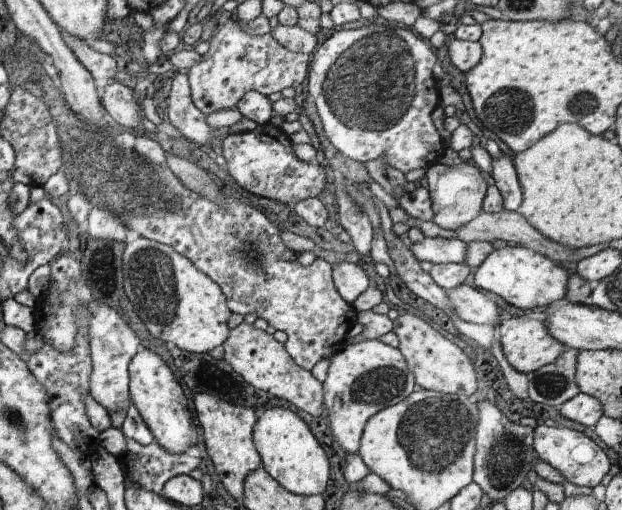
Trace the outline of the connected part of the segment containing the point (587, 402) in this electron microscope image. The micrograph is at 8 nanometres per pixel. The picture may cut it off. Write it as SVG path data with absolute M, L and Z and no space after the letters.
M577 393L558 408L565 418L583 426L595 426L604 415L601 401L590 394Z

